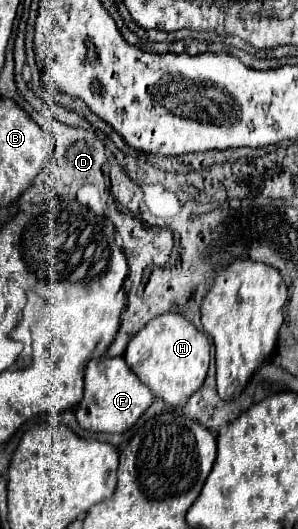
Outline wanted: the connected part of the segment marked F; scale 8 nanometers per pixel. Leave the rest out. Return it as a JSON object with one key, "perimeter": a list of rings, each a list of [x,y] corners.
{"perimeter":[[[104,357],[90,361],[84,375],[84,397],[76,405],[76,419],[82,429],[102,433],[124,433],[152,405],[152,391],[132,373],[124,357]]]}

